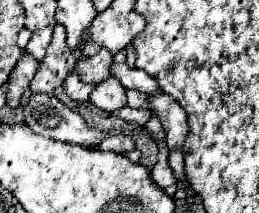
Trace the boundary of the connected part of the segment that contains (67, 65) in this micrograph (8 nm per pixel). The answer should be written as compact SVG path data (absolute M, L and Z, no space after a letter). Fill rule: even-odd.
M55 24L53 40L47 48L45 58L39 64L37 76L33 78L31 92L41 92L47 96L53 96L55 86L61 86L67 80L67 76L75 68L75 64L77 64L77 56L65 44L65 28L61 24Z

